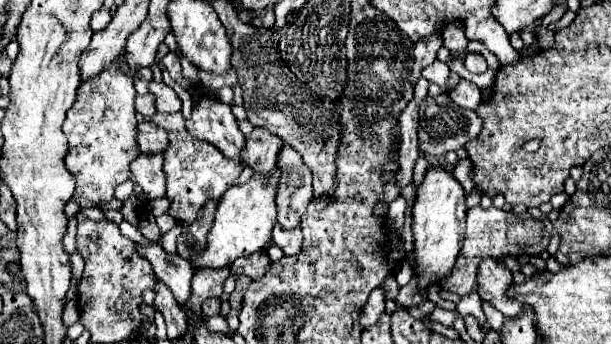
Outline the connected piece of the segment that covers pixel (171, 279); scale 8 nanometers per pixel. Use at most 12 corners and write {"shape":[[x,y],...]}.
{"shape":[[159,243],[139,245],[155,275],[185,307],[191,293],[193,265],[169,255]]}

